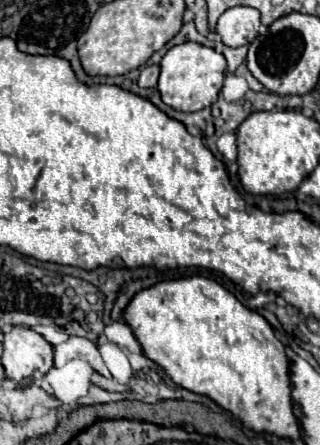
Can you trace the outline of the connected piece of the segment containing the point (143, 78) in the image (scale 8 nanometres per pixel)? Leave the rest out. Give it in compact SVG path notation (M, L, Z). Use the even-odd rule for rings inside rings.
M148 65L148 67L144 67L144 69L140 71L138 85L140 85L140 87L156 87L158 75L160 75L160 67L158 67L158 65Z

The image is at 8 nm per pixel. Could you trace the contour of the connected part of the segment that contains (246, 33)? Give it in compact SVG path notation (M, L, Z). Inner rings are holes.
M230 7L226 9L216 25L224 45L240 47L250 45L252 39L258 35L260 27L260 11L254 7Z

